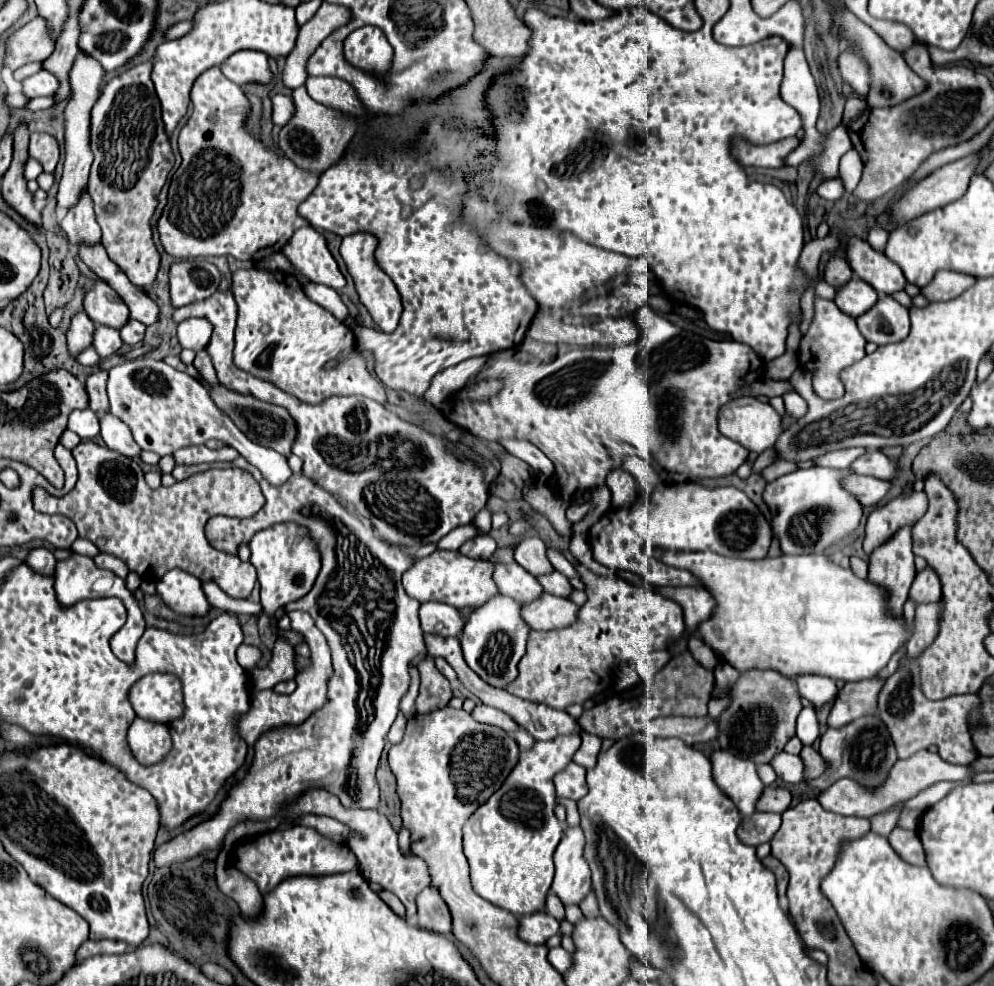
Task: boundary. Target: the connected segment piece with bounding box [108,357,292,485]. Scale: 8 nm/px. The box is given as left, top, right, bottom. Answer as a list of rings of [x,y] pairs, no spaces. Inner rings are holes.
[[[140,357],[116,365],[108,373],[108,397],[110,413],[132,429],[136,443],[146,451],[154,451],[162,457],[172,455],[182,447],[204,445],[210,439],[220,439],[258,467],[268,483],[282,485],[292,477],[292,469],[284,455],[250,441],[228,415],[218,411],[214,399],[210,399],[210,391],[198,379],[166,365],[164,361]]]

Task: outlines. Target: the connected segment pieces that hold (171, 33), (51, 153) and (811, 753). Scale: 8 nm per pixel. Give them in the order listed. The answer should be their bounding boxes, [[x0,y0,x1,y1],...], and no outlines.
[[166,21,192,39],[30,133,60,173],[800,747,826,779]]

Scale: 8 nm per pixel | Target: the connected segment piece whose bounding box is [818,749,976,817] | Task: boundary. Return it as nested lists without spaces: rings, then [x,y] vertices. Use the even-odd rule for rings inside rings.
[[[922,749],[918,753],[914,753],[910,759],[898,759],[894,763],[894,767],[890,769],[890,775],[886,777],[886,781],[880,787],[862,787],[858,783],[854,783],[852,779],[838,779],[832,787],[828,787],[826,791],[822,791],[818,795],[818,801],[822,803],[822,807],[826,811],[834,811],[834,813],[842,813],[842,815],[854,815],[854,817],[872,817],[880,811],[890,809],[896,803],[908,801],[912,799],[916,793],[920,793],[922,789],[930,787],[932,783],[938,781],[972,781],[976,775],[974,767],[970,765],[952,765],[940,759],[938,753],[930,753],[928,749]]]

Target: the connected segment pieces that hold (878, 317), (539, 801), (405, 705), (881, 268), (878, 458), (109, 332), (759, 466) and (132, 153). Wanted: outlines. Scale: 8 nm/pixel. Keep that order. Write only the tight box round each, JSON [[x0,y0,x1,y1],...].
[[856,297,910,345],[464,735,580,915],[400,669,420,717],[848,239,906,295],[850,451,900,481],[94,325,124,357],[752,449,776,473],[88,61,174,287]]

